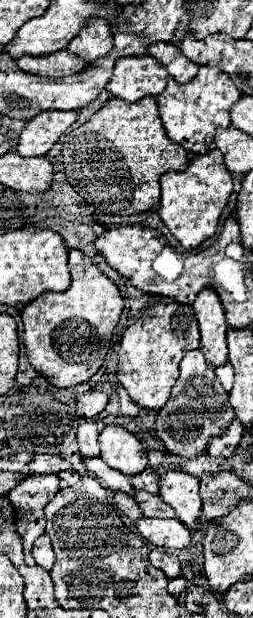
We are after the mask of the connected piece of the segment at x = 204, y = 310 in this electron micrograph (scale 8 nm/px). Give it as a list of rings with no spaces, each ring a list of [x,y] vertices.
[[[204,289],[198,293],[194,305],[194,315],[200,327],[200,349],[212,367],[220,367],[228,359],[226,345],[226,315],[220,305],[220,299],[212,289]]]

